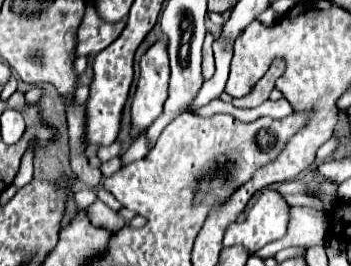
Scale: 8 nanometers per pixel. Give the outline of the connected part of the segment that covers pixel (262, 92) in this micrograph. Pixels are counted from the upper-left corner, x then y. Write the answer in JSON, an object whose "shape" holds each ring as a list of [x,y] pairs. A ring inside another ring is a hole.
{"shape":[[[279,63],[271,65],[269,71],[265,73],[265,77],[263,77],[261,81],[257,81],[255,89],[251,89],[251,93],[249,93],[247,97],[233,99],[233,103],[239,105],[239,107],[257,107],[257,105],[261,105],[265,99],[269,99],[269,93],[273,91],[275,81],[277,81],[277,77],[279,77],[281,73],[283,73],[283,67],[281,67]]]}

